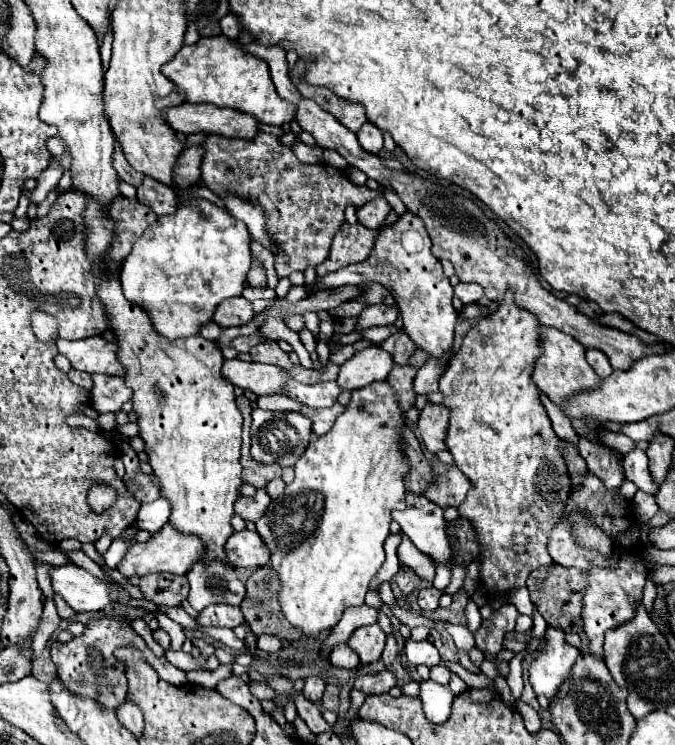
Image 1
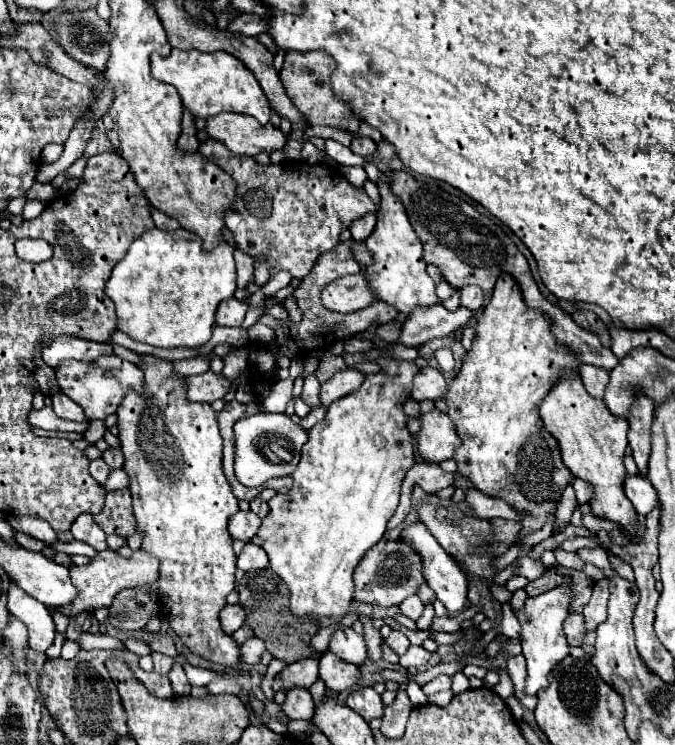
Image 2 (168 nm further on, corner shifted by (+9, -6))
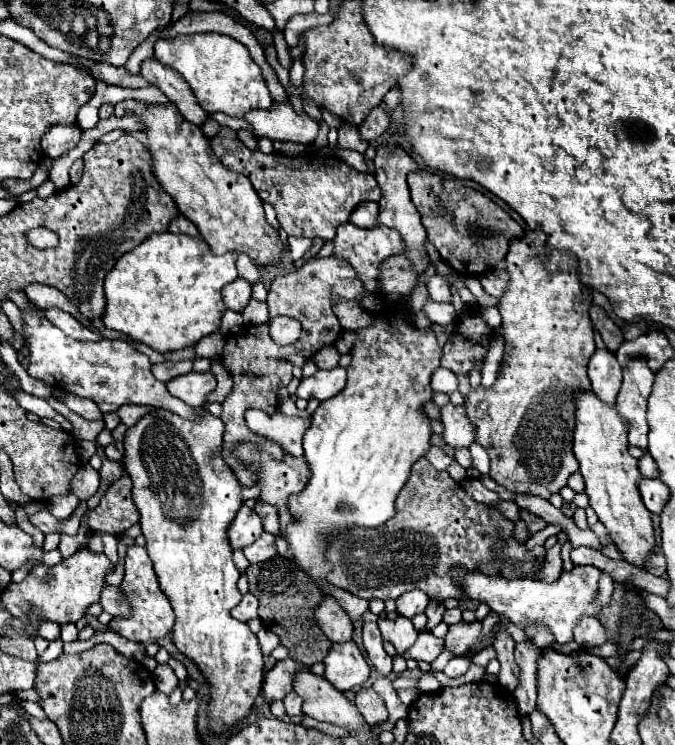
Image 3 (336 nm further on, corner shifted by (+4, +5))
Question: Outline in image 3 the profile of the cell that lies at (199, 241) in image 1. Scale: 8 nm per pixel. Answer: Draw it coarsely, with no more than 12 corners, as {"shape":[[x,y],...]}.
{"shape":[[148,236],[106,274],[106,328],[158,352],[220,328],[232,252]]}

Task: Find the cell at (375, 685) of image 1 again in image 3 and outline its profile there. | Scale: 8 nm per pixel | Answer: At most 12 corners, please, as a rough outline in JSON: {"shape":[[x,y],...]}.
{"shape":[[372,688],[356,692],[356,706],[370,726],[388,718],[384,700]]}

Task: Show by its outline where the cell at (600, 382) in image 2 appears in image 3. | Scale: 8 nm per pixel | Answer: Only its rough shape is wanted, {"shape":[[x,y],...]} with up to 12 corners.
{"shape":[[610,350],[594,352],[588,378],[602,402],[614,404],[622,368]]}

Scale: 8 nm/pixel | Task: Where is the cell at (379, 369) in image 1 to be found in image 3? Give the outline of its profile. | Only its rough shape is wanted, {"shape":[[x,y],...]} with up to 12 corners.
{"shape":[[346,368],[318,370],[302,378],[296,396],[336,396],[346,384]]}

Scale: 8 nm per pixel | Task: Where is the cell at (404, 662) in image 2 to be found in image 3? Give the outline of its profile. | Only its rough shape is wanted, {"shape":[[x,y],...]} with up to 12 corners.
{"shape":[[420,632],[406,658],[432,662],[444,650],[444,640]]}

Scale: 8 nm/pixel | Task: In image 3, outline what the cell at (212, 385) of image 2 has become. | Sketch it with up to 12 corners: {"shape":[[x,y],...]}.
{"shape":[[188,372],[166,384],[188,406],[206,406],[212,372]]}

